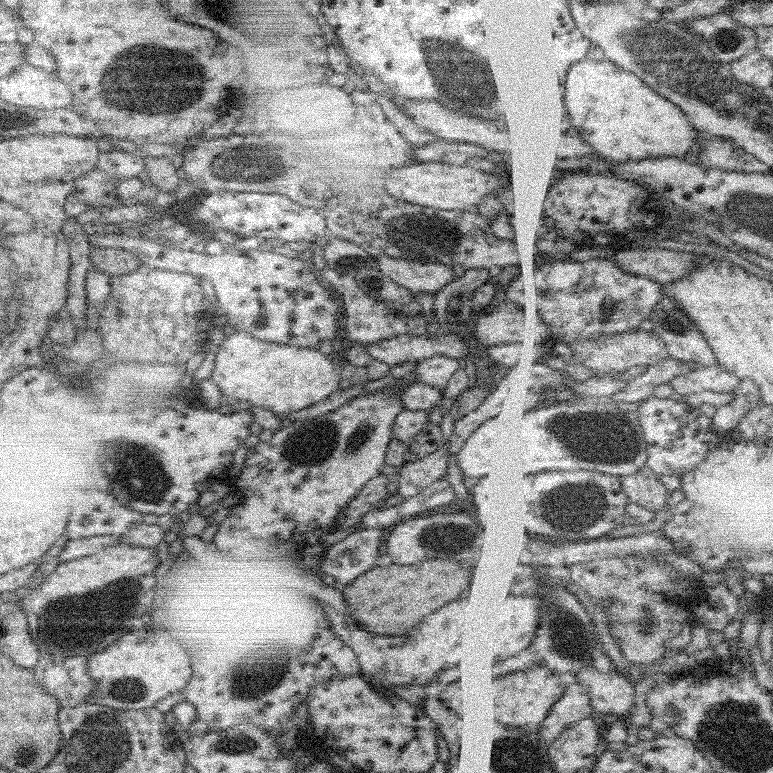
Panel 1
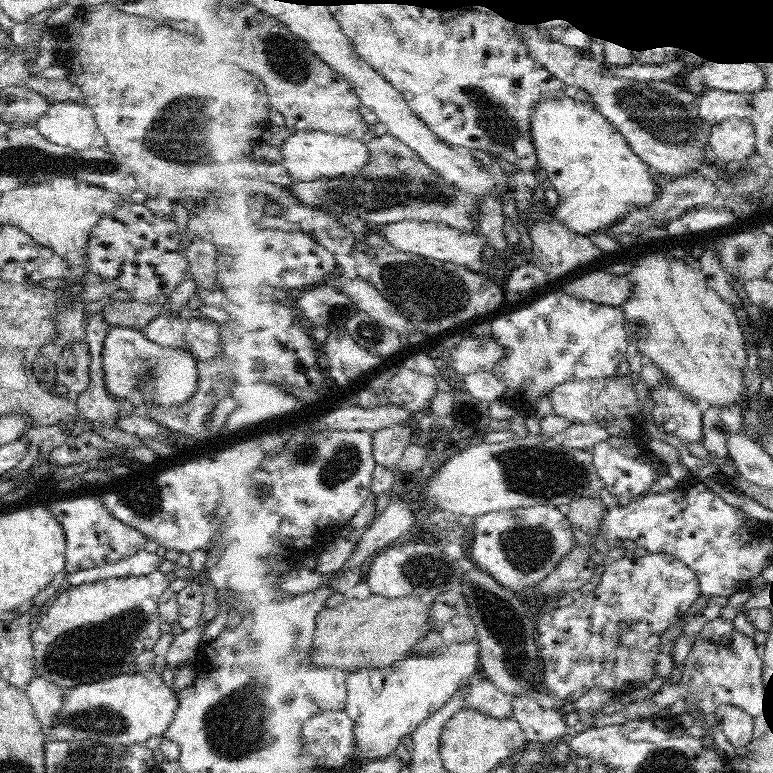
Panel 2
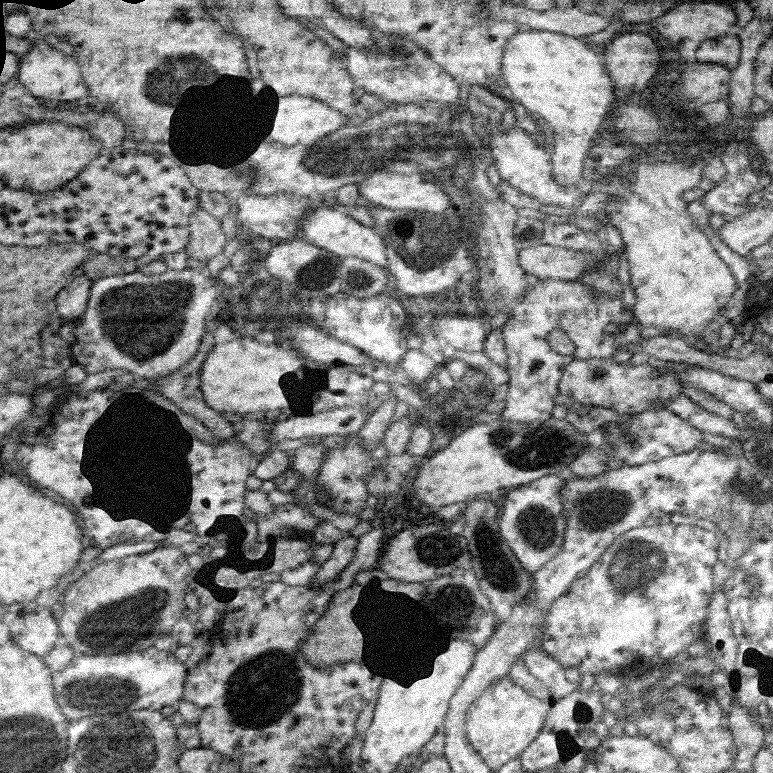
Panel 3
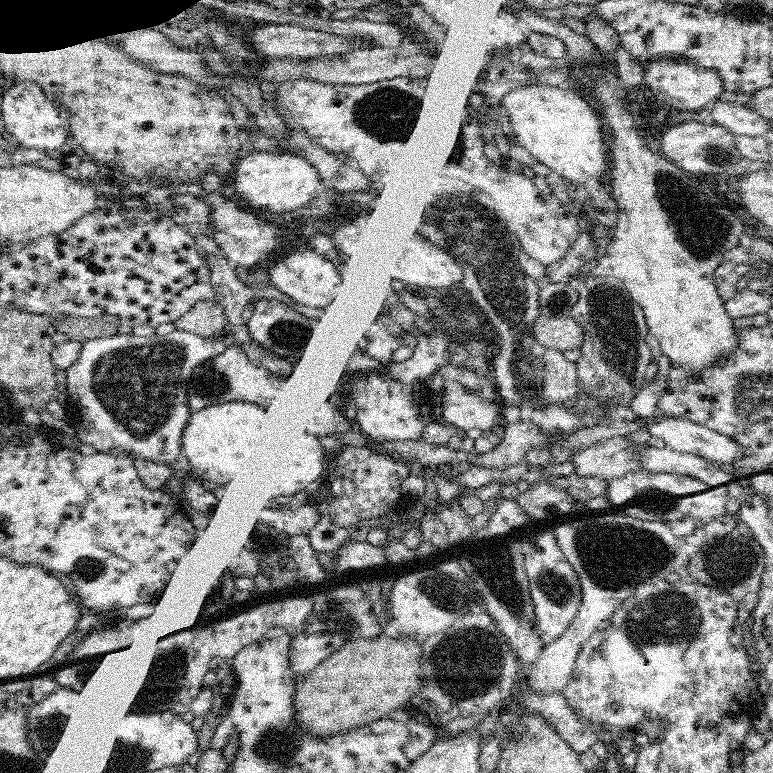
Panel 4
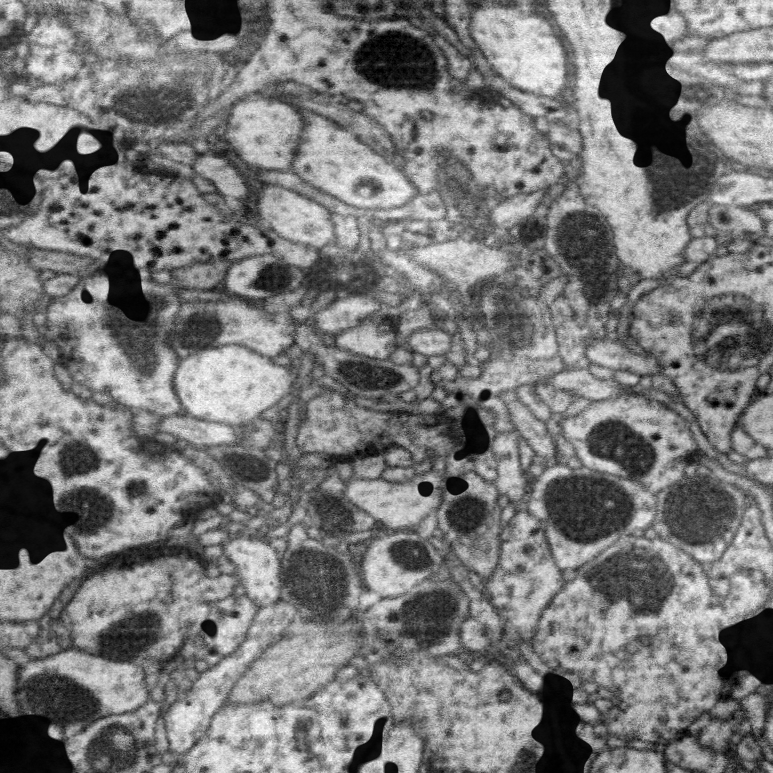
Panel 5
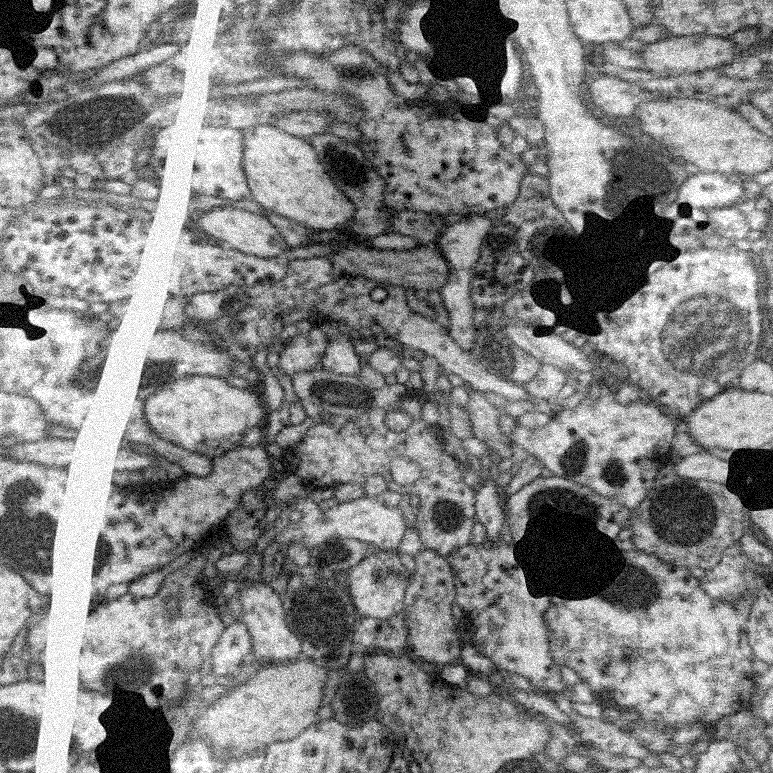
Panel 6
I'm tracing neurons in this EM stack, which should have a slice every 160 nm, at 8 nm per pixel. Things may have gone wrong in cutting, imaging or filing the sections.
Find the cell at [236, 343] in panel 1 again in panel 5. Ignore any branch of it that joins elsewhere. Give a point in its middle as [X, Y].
[229, 384]

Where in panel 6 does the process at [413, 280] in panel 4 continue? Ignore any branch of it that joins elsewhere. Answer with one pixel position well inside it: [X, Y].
[284, 175]

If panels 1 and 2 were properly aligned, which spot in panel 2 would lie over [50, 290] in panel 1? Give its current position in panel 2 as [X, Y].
[74, 340]

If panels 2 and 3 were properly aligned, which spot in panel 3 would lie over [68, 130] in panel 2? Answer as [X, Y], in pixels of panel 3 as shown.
[58, 86]

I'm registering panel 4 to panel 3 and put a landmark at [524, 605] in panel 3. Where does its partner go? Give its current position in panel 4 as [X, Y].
[554, 653]

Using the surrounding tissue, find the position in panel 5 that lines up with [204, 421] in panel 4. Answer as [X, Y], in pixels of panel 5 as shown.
[207, 360]

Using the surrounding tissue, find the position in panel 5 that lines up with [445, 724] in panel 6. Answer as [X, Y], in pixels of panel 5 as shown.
[454, 711]

